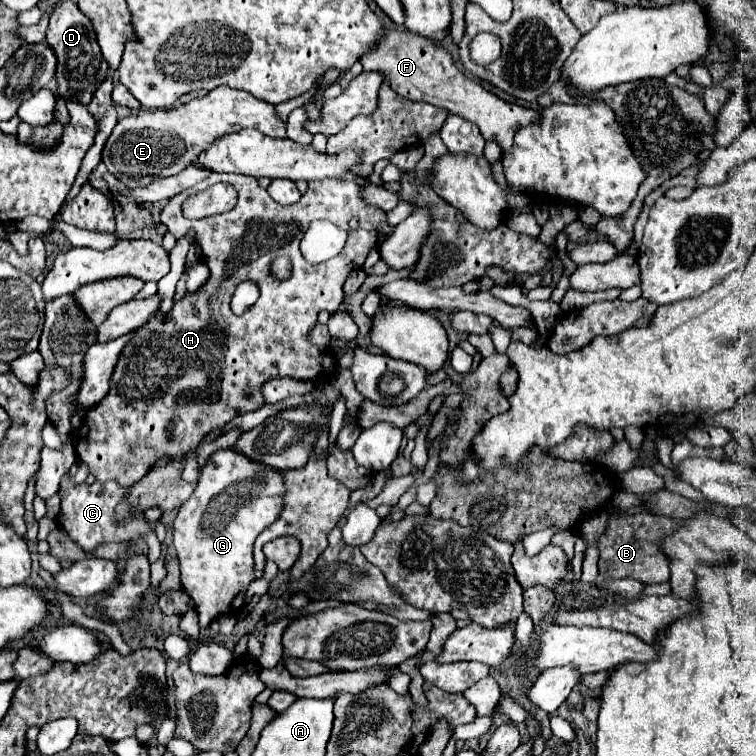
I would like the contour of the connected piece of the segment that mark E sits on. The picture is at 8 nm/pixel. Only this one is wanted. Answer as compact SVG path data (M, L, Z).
M219 86L189 104L181 104L171 110L141 110L119 120L105 142L101 160L127 188L139 188L149 180L175 176L195 160L195 154L207 150L207 146L223 134L239 132L241 128L257 128L261 134L271 138L287 138L285 126L279 124L279 118L275 118L273 112L275 106L259 102L245 90Z

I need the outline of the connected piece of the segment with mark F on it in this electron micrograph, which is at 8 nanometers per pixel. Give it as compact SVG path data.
M383 30L377 46L369 52L365 52L359 62L363 64L363 70L375 70L381 72L383 78L389 82L391 90L401 94L409 100L421 100L429 102L433 106L445 108L449 114L457 114L473 124L479 126L485 140L497 140L503 148L503 152L511 150L515 130L519 126L527 126L533 120L537 120L537 112L505 102L497 98L493 92L485 90L475 80L467 78L451 60L451 56L443 48L435 48L429 40L423 36L403 32L403 30Z

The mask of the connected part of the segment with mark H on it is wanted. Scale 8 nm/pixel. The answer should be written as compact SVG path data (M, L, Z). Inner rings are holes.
M211 174L199 184L195 184L191 190L181 192L171 198L163 210L161 210L161 224L167 226L167 230L179 240L185 238L189 230L197 232L195 240L201 246L203 262L209 266L209 280L197 290L197 292L185 292L185 296L177 302L173 302L171 312L165 316L159 310L137 330L133 330L131 340L121 350L117 366L111 376L109 392L107 396L95 406L93 410L87 410L81 422L81 428L73 432L73 444L77 458L87 464L89 474L93 474L97 480L115 480L119 486L133 486L139 482L149 470L155 468L155 464L161 458L167 458L169 462L175 458L183 458L187 450L199 446L199 442L213 430L223 428L229 420L235 416L255 412L259 410L265 400L261 386L273 378L295 378L295 380L317 380L325 372L325 350L309 342L309 332L317 324L317 314L321 310L335 312L337 306L343 302L343 284L345 278L351 274L351 270L357 270L363 266L367 252L371 248L377 248L383 244L383 238L391 234L391 228L387 226L385 212L369 206L359 196L361 186L353 180L309 180L307 192L301 196L301 200L295 206L277 206L267 194L265 188L257 184L253 176L241 176L241 174ZM215 182L227 182L235 186L239 192L239 202L235 210L203 220L185 220L181 214L181 204L186 196L191 196L201 189L213 186ZM351 218L359 220L359 230L347 230L347 224ZM313 220L331 220L335 226L343 228L347 232L345 248L339 256L323 262L323 264L309 264L301 250L299 242ZM275 256L289 256L293 262L293 276L287 282L275 282L269 274L269 262ZM253 278L253 282L259 286L261 296L257 304L249 308L249 312L235 316L229 308L233 290L239 282ZM245 390L251 390L253 396L245 396Z

